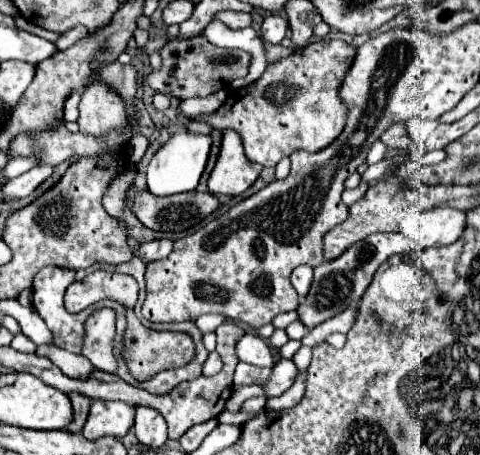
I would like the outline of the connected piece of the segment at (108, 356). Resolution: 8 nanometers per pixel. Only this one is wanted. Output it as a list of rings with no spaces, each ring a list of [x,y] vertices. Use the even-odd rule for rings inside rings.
[[[98,309],[86,319],[86,337],[82,355],[90,363],[106,373],[118,369],[118,355],[114,353],[114,335],[116,335],[116,311]]]

